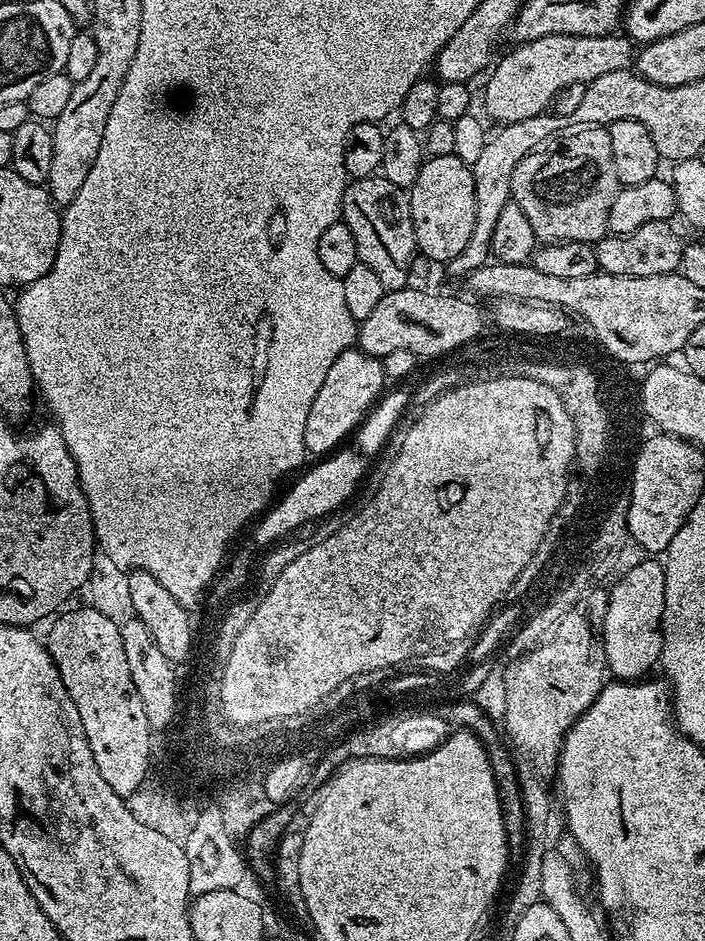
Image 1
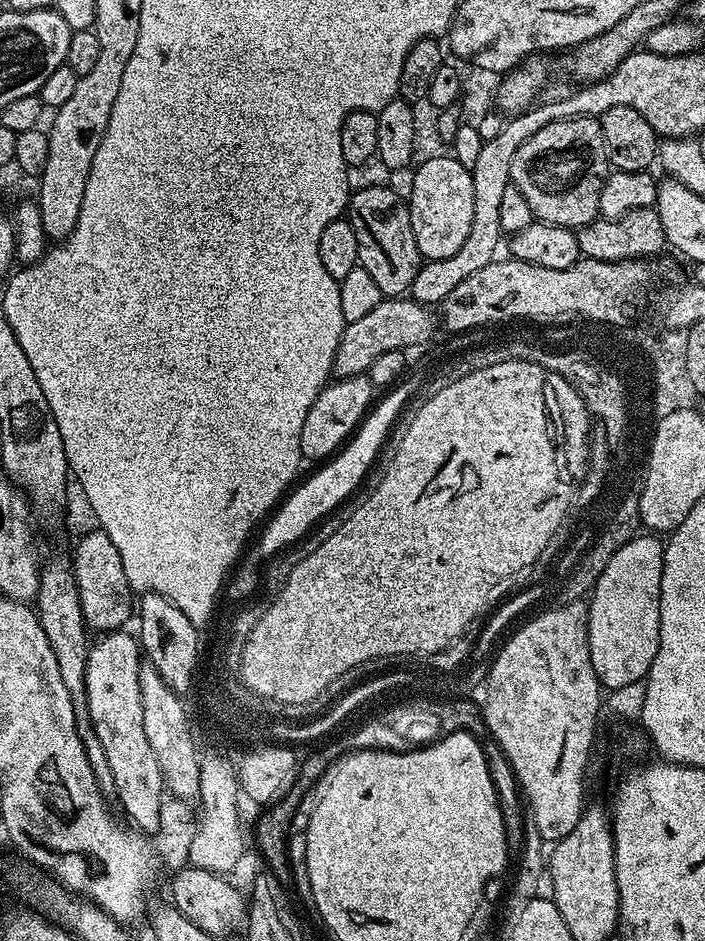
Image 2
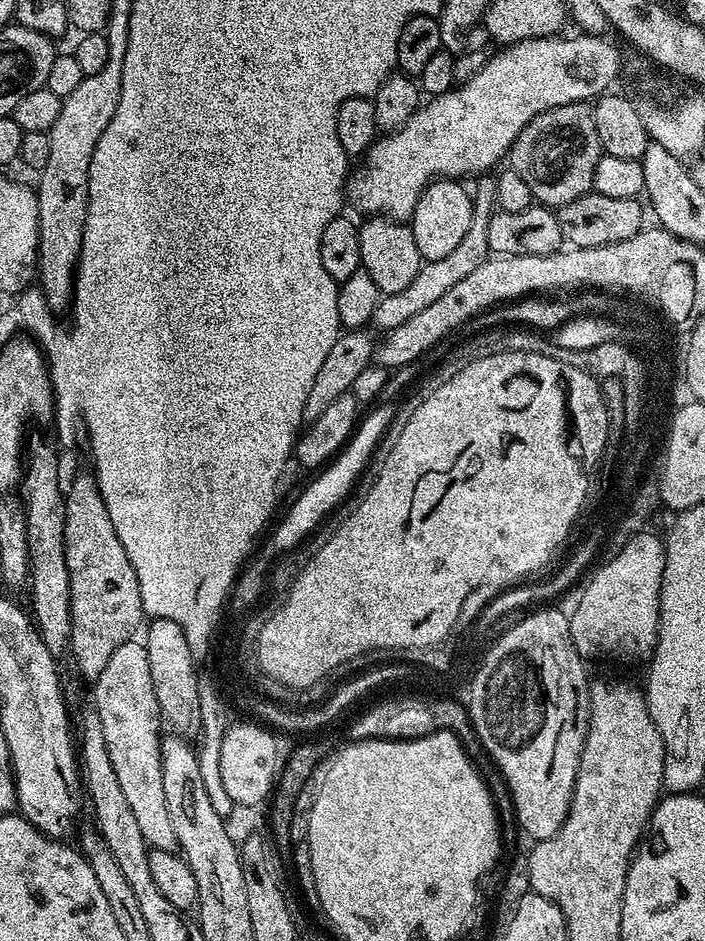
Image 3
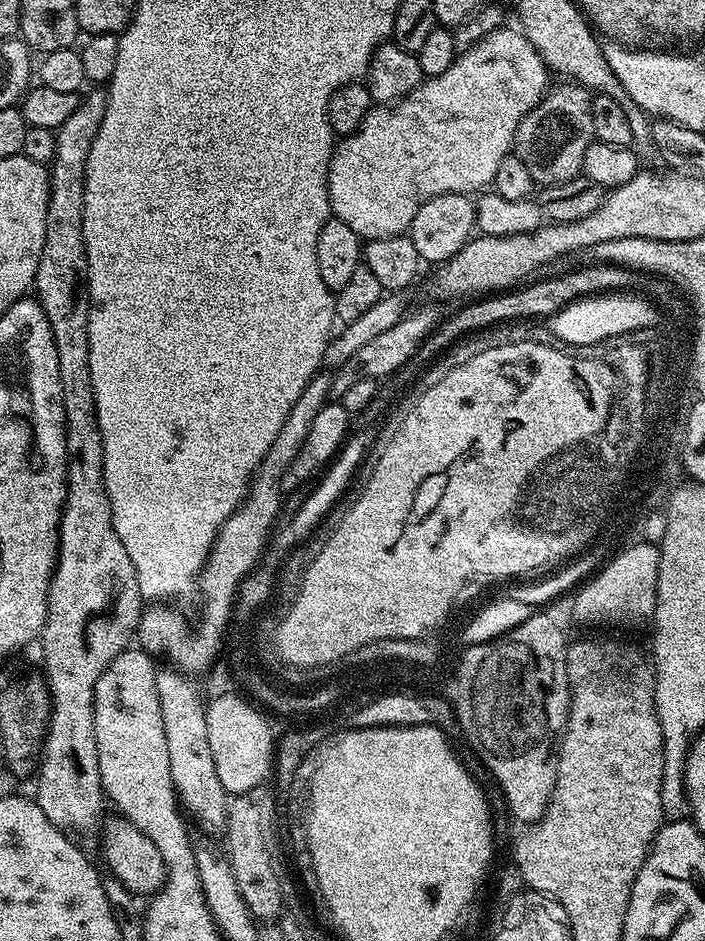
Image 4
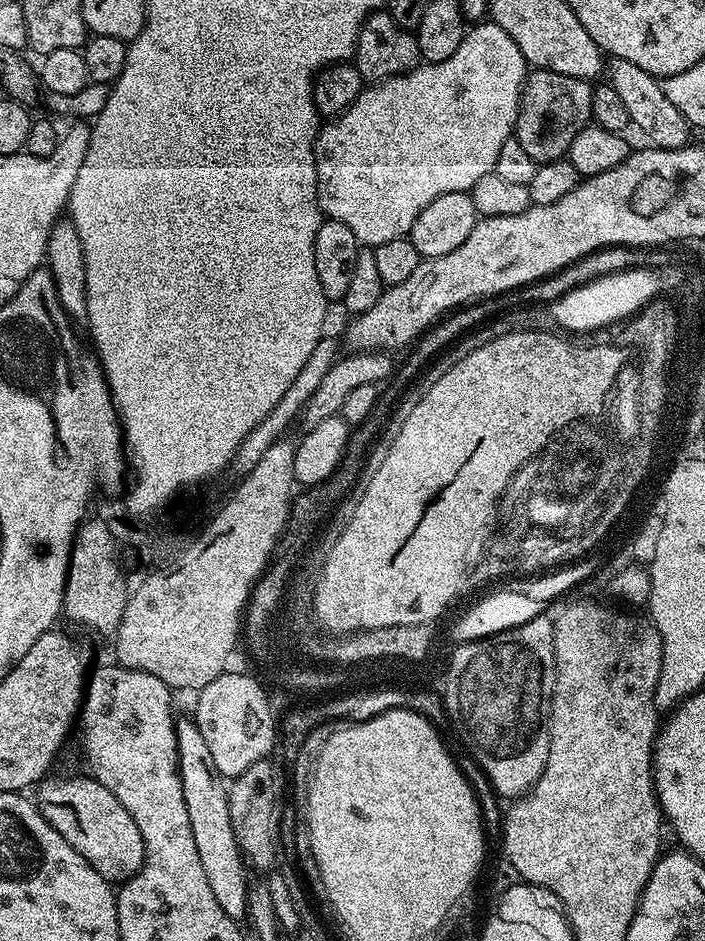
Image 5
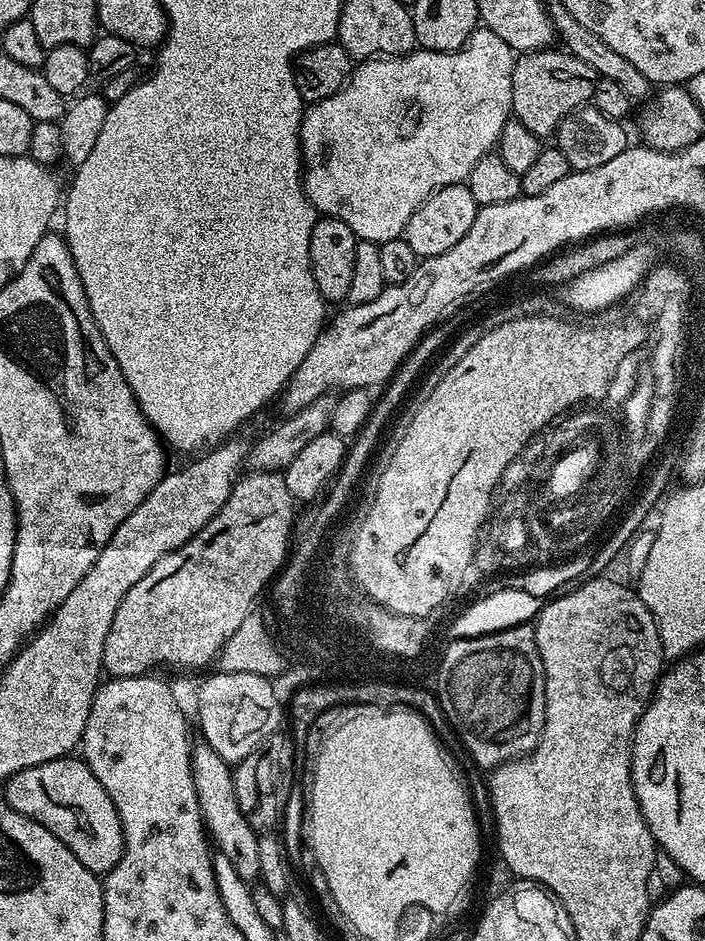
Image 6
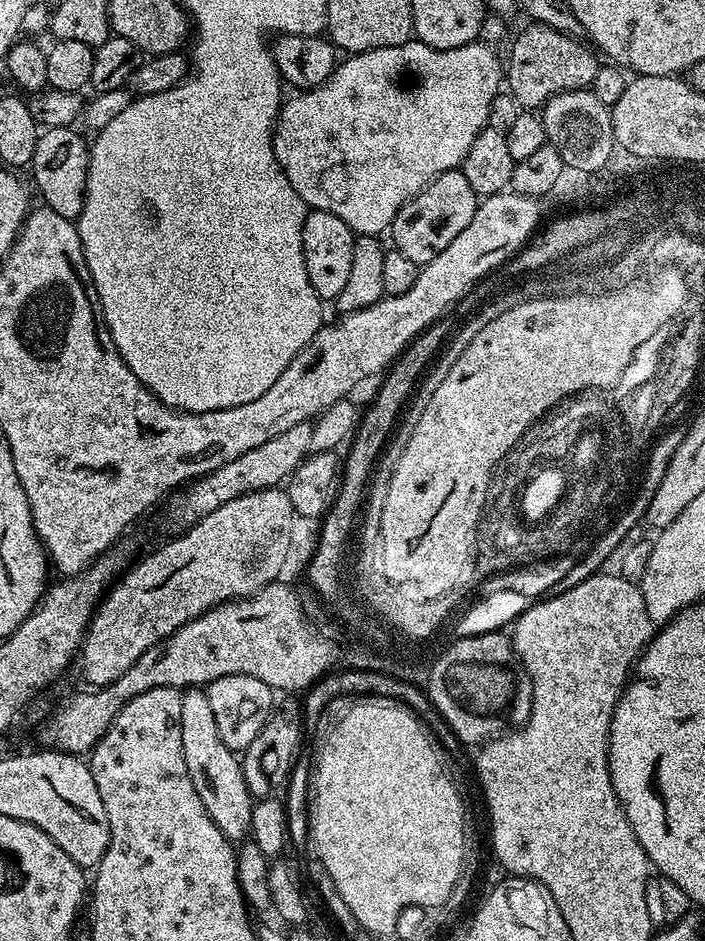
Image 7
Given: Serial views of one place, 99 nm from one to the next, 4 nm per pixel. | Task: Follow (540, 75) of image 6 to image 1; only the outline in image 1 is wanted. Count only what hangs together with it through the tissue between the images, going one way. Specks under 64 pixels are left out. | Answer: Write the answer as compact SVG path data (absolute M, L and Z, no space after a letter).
M580 126L577 132L565 131L548 141L547 144L526 154L512 175L512 200L522 206L522 214L530 218L534 234L541 245L582 242L595 245L597 240L609 235L608 219L610 206L622 185L614 174L614 158L610 154L610 134L604 126Z

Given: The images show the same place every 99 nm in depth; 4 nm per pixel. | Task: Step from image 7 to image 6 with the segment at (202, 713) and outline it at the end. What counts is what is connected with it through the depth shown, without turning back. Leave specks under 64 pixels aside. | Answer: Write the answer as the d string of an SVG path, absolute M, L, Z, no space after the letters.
M206 742L197 743L192 750L192 777L194 790L198 798L200 813L204 819L204 826L214 843L215 849L234 865L234 871L247 884L255 885L260 878L258 866L258 842L260 836L246 822L246 814L238 810L238 798L234 794L233 765L223 760Z

